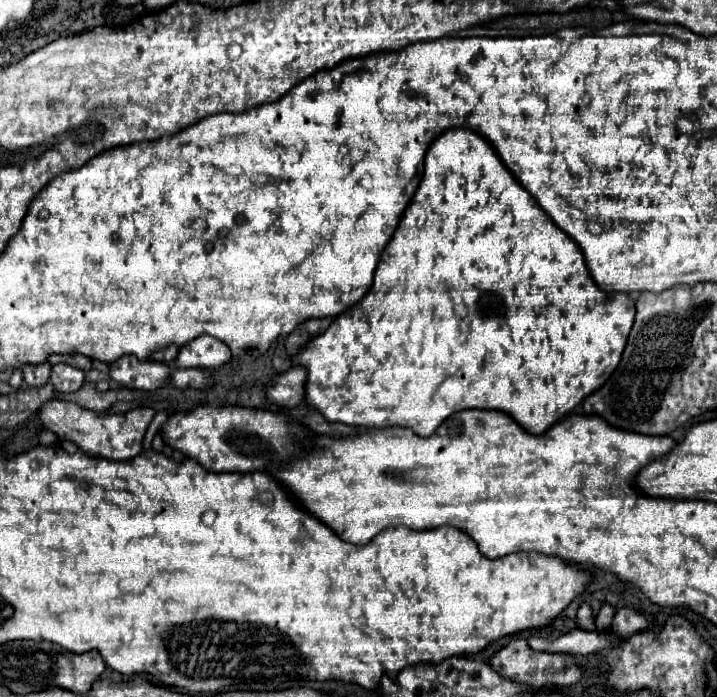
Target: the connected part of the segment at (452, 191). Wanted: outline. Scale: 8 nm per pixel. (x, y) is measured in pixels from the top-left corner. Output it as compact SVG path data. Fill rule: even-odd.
M450 128L430 144L420 186L392 240L380 256L374 282L366 296L352 308L338 314L324 334L314 338L300 354L292 356L292 364L300 364L308 370L306 402L332 422L362 428L404 426L418 436L432 436L436 428L454 412L482 408L506 412L526 432L544 434L552 424L556 424L556 420L572 412L586 396L596 392L610 378L620 362L634 324L634 314L634 300L628 294L618 292L618 298L608 298L604 290L596 288L596 282L588 276L588 268L584 268L584 256L580 256L580 248L576 248L574 240L568 240L568 236L564 236L564 232L552 224L550 216L536 204L530 192L522 188L508 168L504 168L504 162L496 156L492 146L480 134L468 128Z

